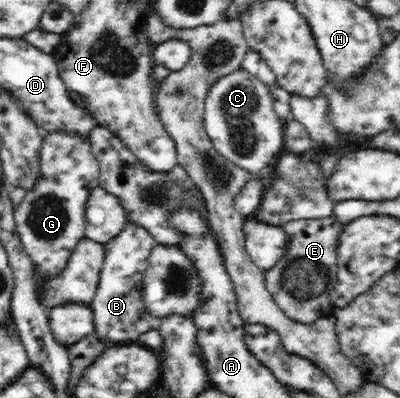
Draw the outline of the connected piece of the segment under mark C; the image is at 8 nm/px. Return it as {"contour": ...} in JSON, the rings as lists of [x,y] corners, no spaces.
{"contour":[[[242,68],[218,78],[210,86],[204,100],[203,127],[214,148],[222,156],[244,171],[248,172],[250,170],[252,174],[262,171],[264,166],[274,166],[276,158],[285,146],[284,125],[273,109],[273,100],[269,88],[261,80]]]}

